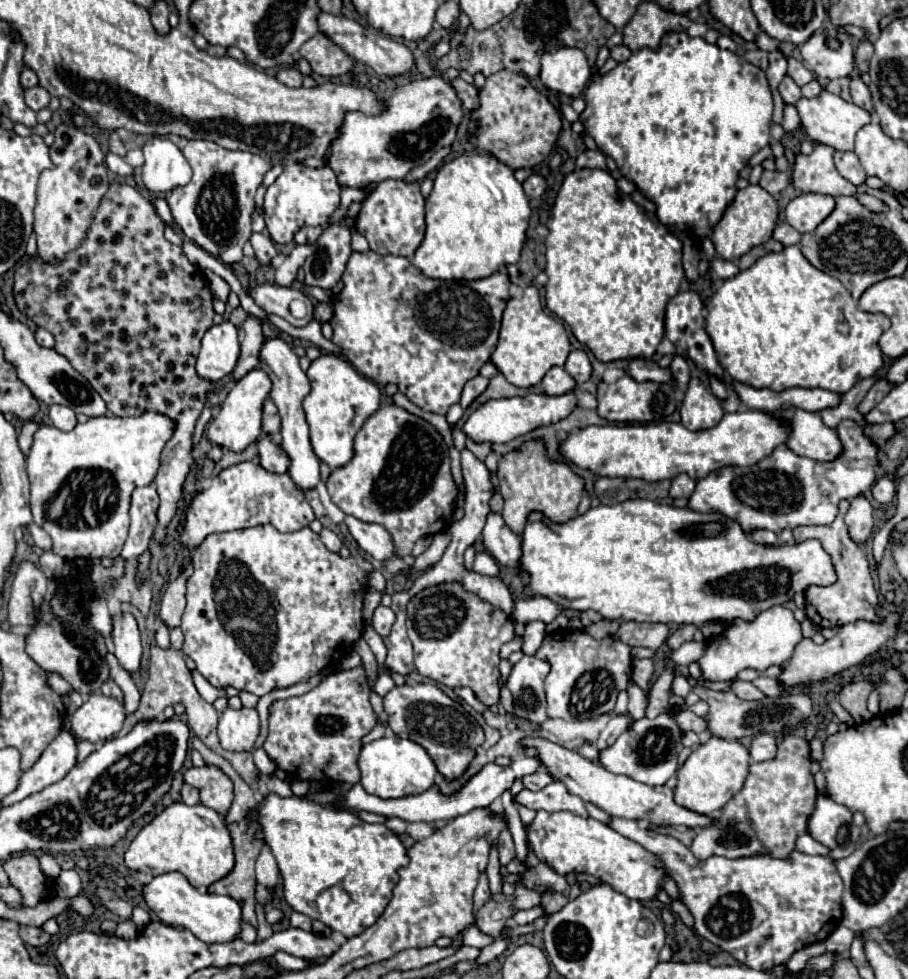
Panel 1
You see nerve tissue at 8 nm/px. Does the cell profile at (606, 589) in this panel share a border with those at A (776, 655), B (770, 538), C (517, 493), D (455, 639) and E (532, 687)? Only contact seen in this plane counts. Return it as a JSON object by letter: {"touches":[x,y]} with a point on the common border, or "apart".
{"A":{"touches":[757,615]},"B":{"touches":[762,543]},"C":{"touches":[546,517]},"D":"apart","E":"apart"}

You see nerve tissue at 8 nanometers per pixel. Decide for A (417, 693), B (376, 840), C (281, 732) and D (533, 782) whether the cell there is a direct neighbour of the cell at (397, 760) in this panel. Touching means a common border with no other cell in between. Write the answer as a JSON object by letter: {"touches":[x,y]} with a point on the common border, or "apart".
{"A":{"touches":[418,745]},"B":"apart","C":{"touches":[357,764]},"D":"apart"}

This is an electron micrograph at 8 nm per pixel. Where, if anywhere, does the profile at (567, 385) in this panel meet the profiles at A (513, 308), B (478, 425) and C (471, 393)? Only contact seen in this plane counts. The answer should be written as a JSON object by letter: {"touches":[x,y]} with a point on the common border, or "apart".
{"A":{"touches":[549,369]},"B":{"touches":[557,395]},"C":"apart"}

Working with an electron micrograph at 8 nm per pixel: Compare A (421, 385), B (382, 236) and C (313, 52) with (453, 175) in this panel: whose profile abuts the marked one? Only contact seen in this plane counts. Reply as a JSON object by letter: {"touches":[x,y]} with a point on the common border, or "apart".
{"A":{"touches":[450,279]},"B":{"touches":[425,229]},"C":"apart"}

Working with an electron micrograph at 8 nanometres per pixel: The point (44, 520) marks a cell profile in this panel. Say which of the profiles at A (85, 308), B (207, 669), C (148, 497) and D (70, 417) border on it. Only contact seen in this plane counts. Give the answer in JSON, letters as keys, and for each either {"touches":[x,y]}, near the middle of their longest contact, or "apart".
{"A":{"touches":[166,442]},"B":"apart","C":{"touches":[129,514]},"D":{"touches":[61,429]}}

